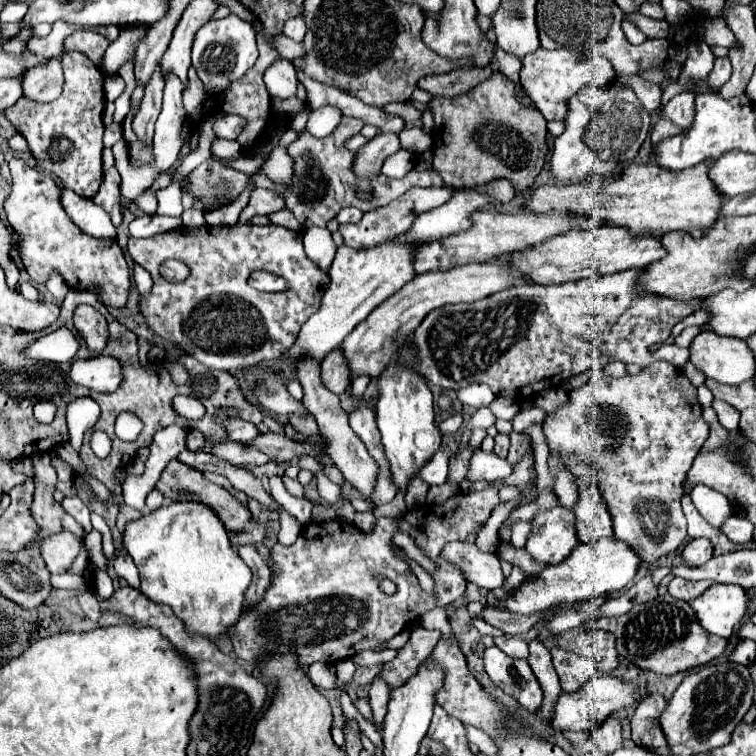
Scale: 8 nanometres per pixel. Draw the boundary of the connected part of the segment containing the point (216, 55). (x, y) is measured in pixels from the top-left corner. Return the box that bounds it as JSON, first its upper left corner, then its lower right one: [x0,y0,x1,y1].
[193,14,257,96]

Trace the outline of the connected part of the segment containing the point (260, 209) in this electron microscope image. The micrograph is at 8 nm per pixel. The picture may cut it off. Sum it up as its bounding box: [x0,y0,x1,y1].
[241,188,285,222]

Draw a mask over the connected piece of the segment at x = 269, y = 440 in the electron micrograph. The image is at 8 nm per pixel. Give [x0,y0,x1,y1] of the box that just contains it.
[249,434,297,464]

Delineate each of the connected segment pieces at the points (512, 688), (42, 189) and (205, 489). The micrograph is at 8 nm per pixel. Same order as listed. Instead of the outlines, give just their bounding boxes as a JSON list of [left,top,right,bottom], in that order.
[[483,646,543,714],[3,160,131,308],[157,460,253,534]]

